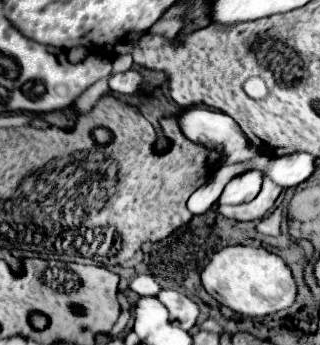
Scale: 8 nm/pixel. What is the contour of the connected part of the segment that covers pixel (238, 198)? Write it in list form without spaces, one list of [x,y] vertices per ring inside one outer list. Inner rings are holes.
[[[244,172],[226,184],[218,204],[244,204],[248,200],[254,200],[260,192],[260,186],[262,186],[260,172]]]

